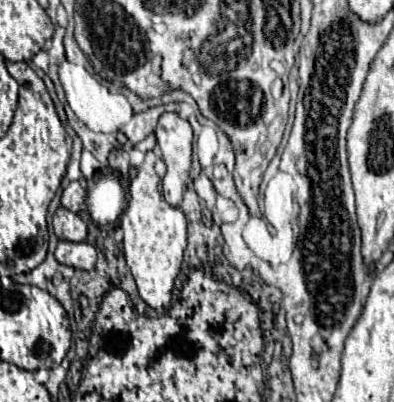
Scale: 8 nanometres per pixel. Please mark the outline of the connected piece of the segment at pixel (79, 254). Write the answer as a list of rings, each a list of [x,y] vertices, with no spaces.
[[[59,241],[55,259],[63,265],[91,271],[97,261],[97,251],[89,243],[73,243],[73,241]]]

